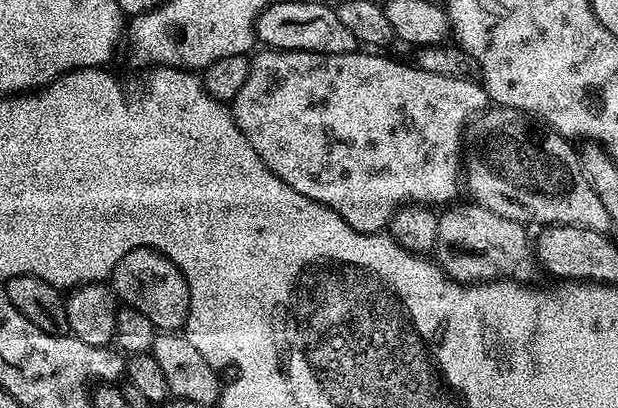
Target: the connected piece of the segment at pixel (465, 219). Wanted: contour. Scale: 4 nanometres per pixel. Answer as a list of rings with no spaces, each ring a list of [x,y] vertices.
[[[452,203],[439,214],[437,231],[439,240],[454,249],[470,253],[456,253],[452,266],[446,273],[451,280],[461,283],[483,283],[497,279],[511,279],[521,283],[538,272],[538,262],[534,252],[534,241],[523,224],[514,219],[506,219],[484,205]]]

